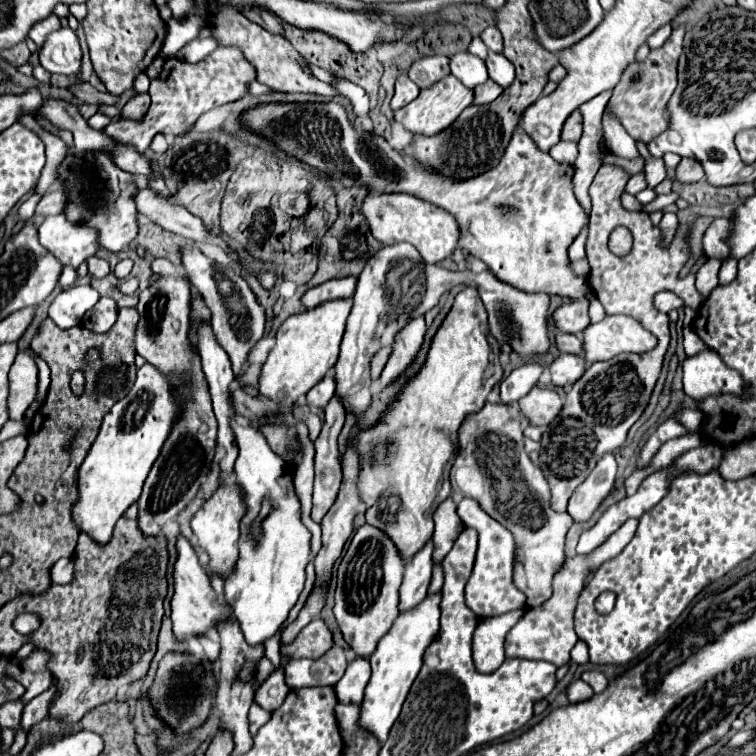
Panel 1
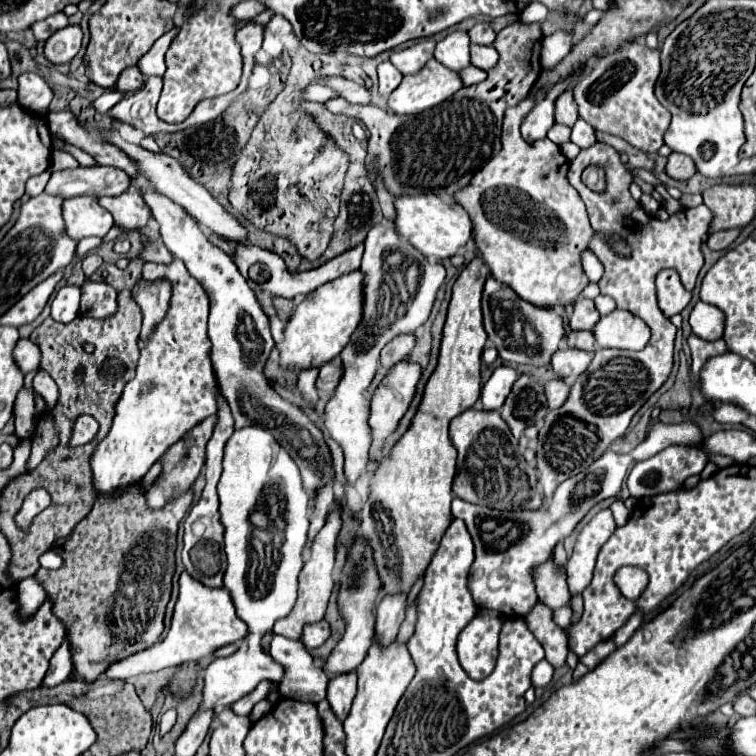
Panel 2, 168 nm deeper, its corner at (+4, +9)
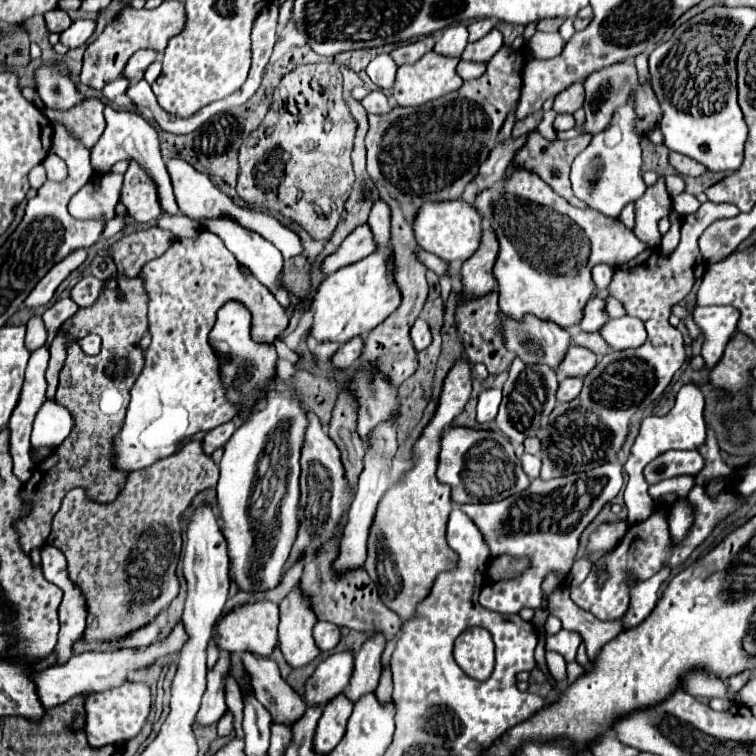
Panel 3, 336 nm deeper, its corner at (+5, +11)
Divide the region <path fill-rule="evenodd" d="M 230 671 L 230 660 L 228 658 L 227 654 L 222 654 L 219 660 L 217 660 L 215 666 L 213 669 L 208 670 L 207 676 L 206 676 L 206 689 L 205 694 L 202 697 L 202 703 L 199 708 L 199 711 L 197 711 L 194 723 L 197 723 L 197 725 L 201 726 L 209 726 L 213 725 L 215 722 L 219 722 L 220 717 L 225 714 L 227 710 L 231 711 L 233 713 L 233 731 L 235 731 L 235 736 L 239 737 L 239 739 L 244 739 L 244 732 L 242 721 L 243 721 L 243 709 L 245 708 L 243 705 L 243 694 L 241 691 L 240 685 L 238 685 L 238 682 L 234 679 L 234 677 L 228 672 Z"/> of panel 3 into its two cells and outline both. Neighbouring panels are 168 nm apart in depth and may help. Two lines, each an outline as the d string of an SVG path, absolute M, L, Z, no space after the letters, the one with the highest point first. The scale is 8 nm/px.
M222 654L214 668L208 670L205 694L194 718L194 723L197 725L205 727L213 725L215 722L219 722L220 717L228 710L227 704L225 704L224 678L229 671L230 660L227 654Z
M230 674L224 678L224 688L225 688L225 704L227 704L227 709L233 713L233 731L235 731L235 736L239 737L239 739L244 739L244 732L242 721L243 721L243 709L245 708L243 705L243 694L241 691L241 687L239 687L238 682L234 679L234 677Z

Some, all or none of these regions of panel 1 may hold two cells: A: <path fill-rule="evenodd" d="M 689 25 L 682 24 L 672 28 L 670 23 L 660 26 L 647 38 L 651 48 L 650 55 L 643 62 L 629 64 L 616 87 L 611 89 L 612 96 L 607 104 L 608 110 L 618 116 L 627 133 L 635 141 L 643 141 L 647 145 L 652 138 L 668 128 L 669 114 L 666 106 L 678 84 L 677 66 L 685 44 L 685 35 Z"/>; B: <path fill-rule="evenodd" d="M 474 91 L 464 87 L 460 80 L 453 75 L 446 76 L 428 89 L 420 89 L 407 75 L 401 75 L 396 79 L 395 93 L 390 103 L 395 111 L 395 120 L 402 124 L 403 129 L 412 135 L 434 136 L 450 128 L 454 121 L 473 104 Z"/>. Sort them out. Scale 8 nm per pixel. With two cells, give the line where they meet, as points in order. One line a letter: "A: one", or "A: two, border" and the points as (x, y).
A: two, border (672, 28), (670, 35), (663, 44), (651, 50)
B: two, border (421, 89), (419, 94), (409, 103), (395, 111)

